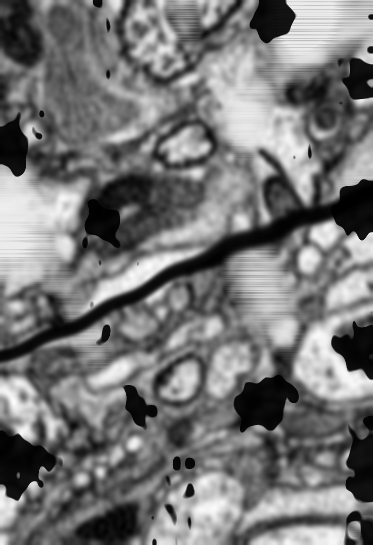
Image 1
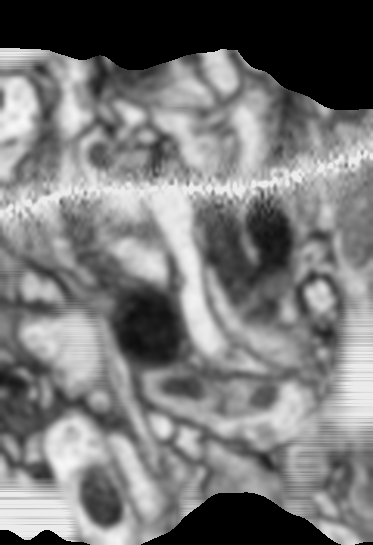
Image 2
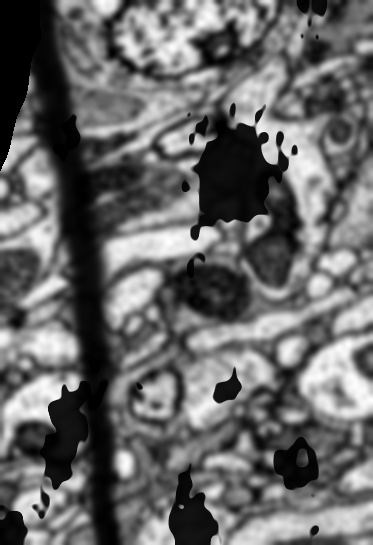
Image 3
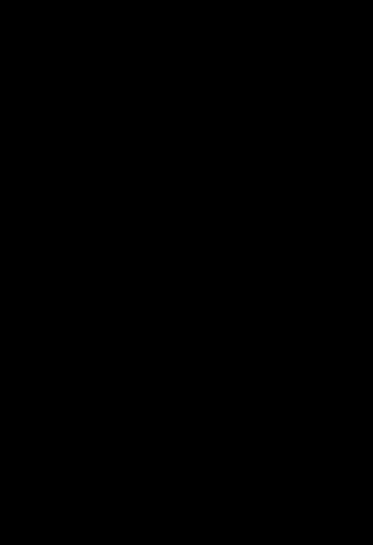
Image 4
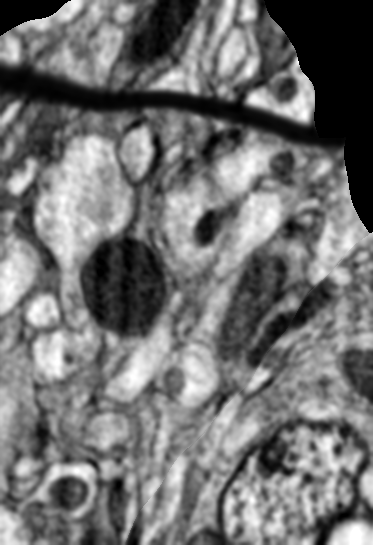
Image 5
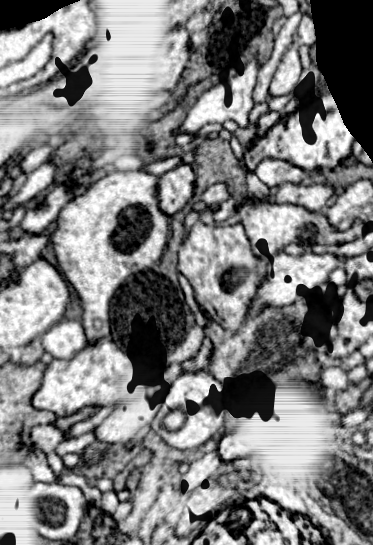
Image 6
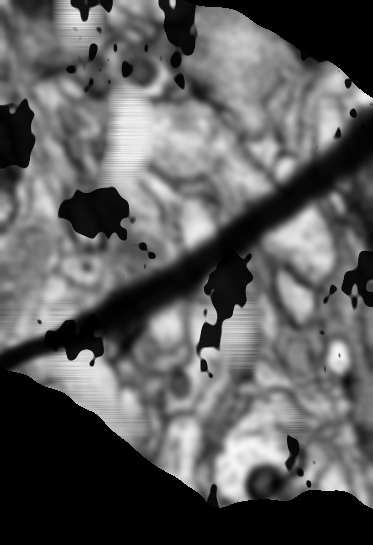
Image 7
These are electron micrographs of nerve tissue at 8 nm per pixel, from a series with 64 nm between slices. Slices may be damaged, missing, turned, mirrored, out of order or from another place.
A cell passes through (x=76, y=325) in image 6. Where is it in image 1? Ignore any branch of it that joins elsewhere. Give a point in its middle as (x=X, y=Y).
(x=308, y=260)

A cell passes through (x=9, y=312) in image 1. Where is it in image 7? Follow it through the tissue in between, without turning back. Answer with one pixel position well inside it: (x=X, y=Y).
(x=127, y=366)

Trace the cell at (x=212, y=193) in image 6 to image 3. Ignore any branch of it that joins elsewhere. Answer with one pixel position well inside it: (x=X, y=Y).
(x=156, y=342)

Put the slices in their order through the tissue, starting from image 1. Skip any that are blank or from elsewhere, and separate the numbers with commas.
1, 3, 2, 7, 5, 6

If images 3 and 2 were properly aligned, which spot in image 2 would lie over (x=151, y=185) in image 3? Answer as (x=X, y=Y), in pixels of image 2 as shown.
(x=258, y=294)

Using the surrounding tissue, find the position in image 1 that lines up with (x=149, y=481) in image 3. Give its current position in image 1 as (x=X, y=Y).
(x=164, y=459)

